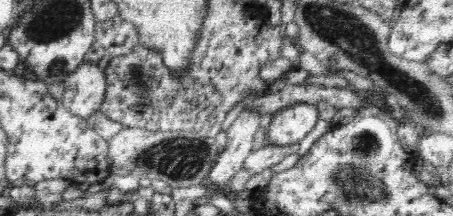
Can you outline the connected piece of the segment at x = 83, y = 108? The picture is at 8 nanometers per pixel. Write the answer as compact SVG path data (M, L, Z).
M83 62L65 77L56 91L62 104L73 115L85 119L100 110L107 89L106 72L98 63Z

